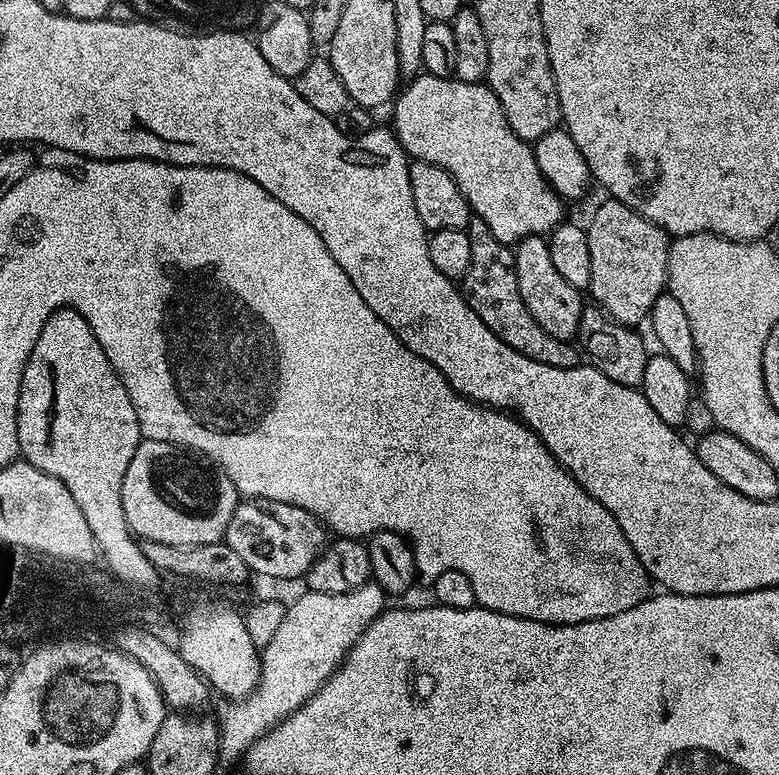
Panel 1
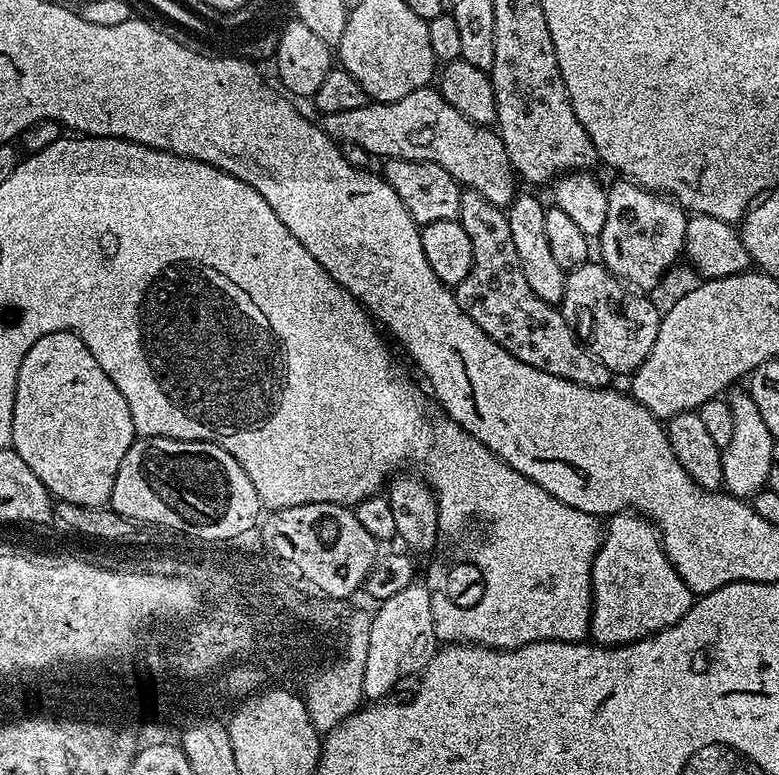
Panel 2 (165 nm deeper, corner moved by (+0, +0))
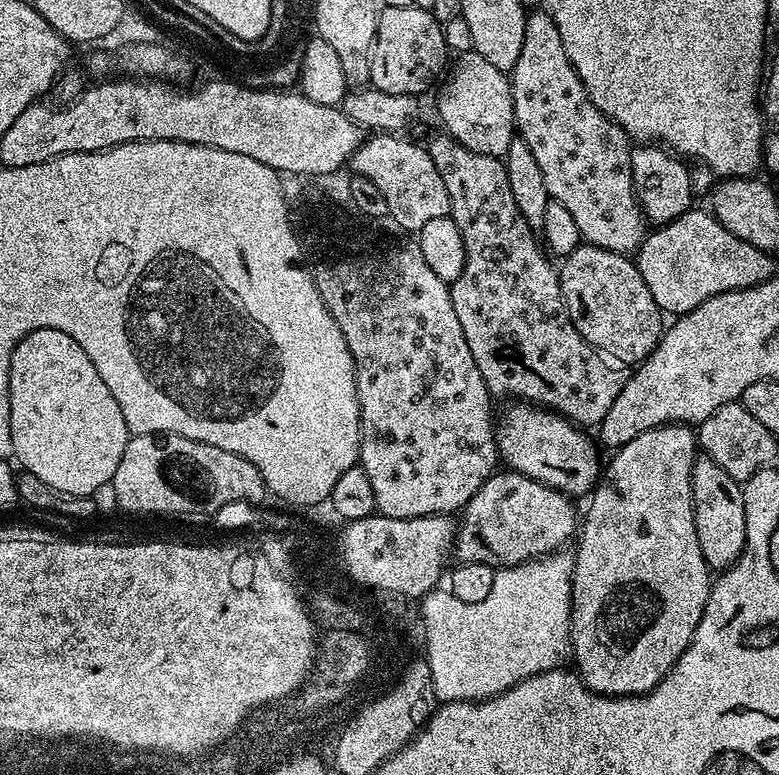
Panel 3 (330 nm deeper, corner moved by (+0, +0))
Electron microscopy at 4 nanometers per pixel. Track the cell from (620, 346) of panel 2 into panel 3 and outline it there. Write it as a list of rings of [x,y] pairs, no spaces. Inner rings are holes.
[[[584,242],[563,257],[561,264],[564,265],[558,268],[560,290],[572,307],[570,315],[576,329],[604,355],[625,366],[643,362],[660,341],[662,311],[636,269],[635,259]]]

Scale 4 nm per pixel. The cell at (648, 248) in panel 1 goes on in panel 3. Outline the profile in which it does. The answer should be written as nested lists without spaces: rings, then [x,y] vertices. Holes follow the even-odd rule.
[[[644,142],[632,148],[632,188],[636,192],[636,202],[640,205],[645,221],[652,226],[661,226],[678,218],[694,208],[692,173],[689,165],[669,149],[655,143]]]

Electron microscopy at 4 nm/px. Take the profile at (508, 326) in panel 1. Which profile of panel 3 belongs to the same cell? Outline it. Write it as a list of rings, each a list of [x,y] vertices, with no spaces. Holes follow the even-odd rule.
[[[447,134],[427,141],[426,147],[430,158],[434,158],[434,166],[438,166],[438,174],[442,174],[446,194],[450,194],[450,215],[458,230],[462,230],[462,242],[466,246],[466,266],[462,266],[462,274],[450,285],[450,291],[454,314],[458,314],[462,334],[466,334],[466,346],[474,354],[474,366],[478,366],[484,385],[493,397],[516,396],[512,398],[558,412],[577,426],[599,426],[614,398],[622,394],[629,369],[604,355],[576,329],[560,290],[560,273],[554,264],[552,268],[549,253],[522,218],[518,202],[514,202],[503,159],[468,150]]]

